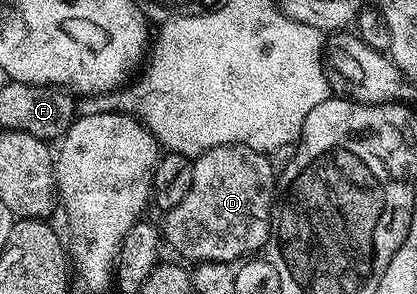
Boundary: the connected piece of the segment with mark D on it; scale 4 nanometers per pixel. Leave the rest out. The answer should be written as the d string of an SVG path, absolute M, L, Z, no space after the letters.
M225 143L222 147L212 147L205 154L196 156L193 159L191 189L187 189L187 197L183 197L175 209L164 212L164 242L168 246L170 243L182 255L182 260L197 259L202 264L232 264L260 252L269 240L275 198L275 167L273 171L269 159L268 154L245 147L242 143Z

